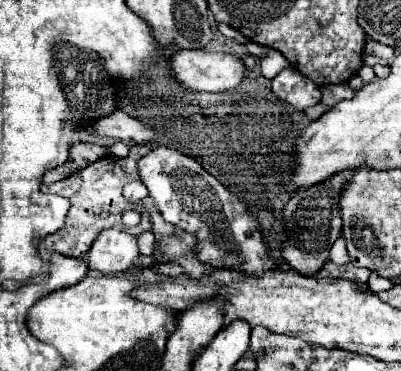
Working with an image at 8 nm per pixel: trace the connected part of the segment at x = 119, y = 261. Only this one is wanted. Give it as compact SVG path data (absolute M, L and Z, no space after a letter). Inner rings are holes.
M105 229L93 241L85 263L103 275L121 275L137 267L139 257L137 237L119 229Z

